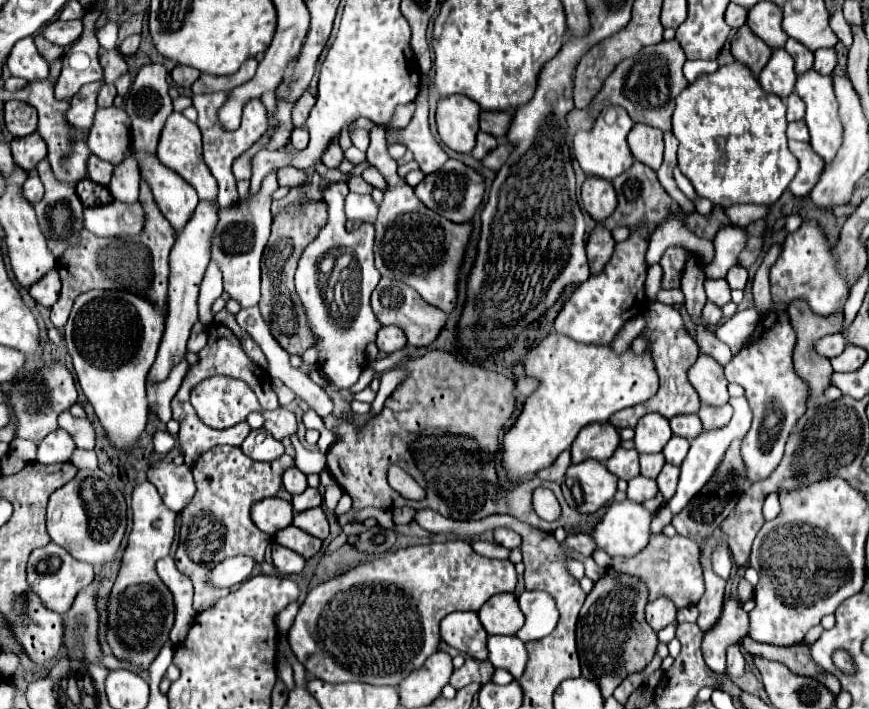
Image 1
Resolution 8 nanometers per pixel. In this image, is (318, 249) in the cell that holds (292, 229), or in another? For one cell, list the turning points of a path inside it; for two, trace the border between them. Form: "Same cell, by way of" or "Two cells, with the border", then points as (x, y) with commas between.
Two cells, with the border (309, 328), (304, 306), (301, 304), (298, 293), (295, 290), (295, 272), (304, 249), (316, 239), (320, 229), (327, 223), (326, 204)

